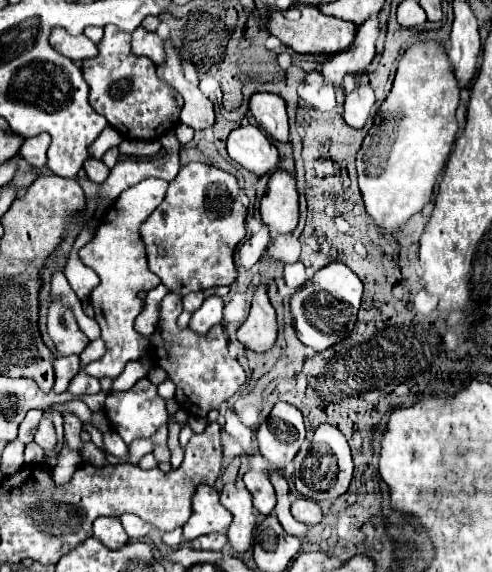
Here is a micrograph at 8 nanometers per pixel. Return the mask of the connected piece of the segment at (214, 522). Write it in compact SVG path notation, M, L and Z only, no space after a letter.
M199 485L193 495L193 513L183 525L185 541L209 533L227 533L233 515L219 503L219 491L211 485Z

